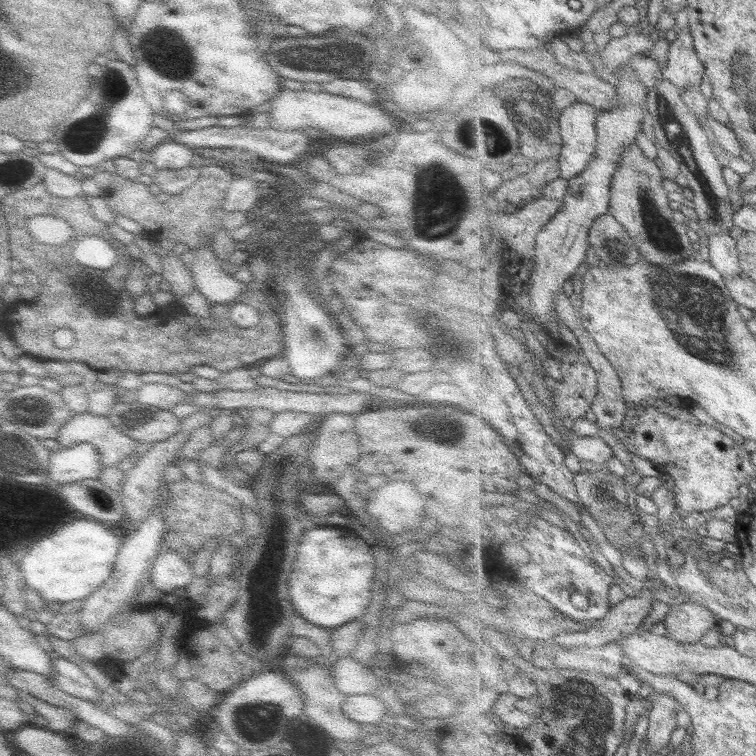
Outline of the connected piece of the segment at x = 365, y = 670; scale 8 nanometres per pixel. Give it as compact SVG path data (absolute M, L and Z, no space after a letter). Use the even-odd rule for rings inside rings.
M351 656L342 657L334 664L334 683L348 696L352 694L370 694L380 687L381 680L374 676L370 666L354 660Z

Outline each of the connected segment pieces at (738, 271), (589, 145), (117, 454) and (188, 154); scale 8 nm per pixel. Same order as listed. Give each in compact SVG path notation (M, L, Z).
M714 233L709 237L712 264L715 264L727 279L745 274L741 267L738 245L739 241L730 233Z
M576 102L561 113L564 147L560 155L561 177L568 181L580 176L599 150L596 106Z
M88 410L84 414L74 414L66 421L57 438L62 446L92 443L100 453L104 468L129 459L140 443L116 428L108 417L96 416Z
M167 140L151 153L154 159L151 169L182 170L193 164L194 151L187 145Z

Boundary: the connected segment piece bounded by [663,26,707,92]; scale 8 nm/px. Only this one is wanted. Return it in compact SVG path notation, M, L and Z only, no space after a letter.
M690 26L684 30L678 30L678 33L678 40L672 44L670 62L663 68L663 74L667 80L686 92L691 87L702 84L707 69L702 58L697 54Z

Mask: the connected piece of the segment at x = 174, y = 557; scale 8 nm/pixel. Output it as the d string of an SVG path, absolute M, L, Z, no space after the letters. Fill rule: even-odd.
M165 548L157 558L150 582L163 594L172 594L174 588L186 589L194 578L191 560L174 548Z

